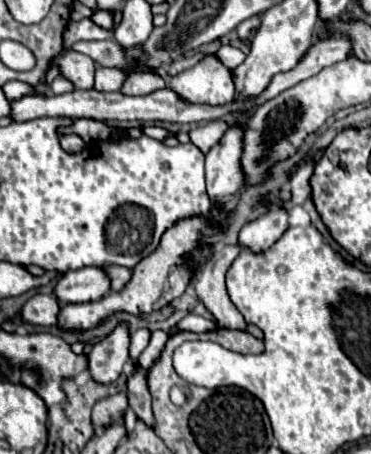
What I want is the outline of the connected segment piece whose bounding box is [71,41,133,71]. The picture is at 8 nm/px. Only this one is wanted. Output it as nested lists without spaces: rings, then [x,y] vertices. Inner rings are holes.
[[[77,41],[71,49],[89,55],[103,67],[119,67],[127,71],[133,65],[133,61],[127,61],[123,57],[123,51],[117,41]]]

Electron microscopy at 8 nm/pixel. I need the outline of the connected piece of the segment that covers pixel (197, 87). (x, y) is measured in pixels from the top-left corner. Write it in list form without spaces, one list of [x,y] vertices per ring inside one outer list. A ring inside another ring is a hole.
[[[209,55],[195,67],[179,73],[169,85],[191,103],[221,105],[235,95],[233,75],[215,55]]]

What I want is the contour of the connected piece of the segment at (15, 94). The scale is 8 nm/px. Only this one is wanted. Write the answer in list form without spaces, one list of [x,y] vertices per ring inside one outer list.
[[[18,80],[7,82],[2,89],[7,93],[7,99],[10,101],[20,100],[24,96],[39,95],[32,85]]]

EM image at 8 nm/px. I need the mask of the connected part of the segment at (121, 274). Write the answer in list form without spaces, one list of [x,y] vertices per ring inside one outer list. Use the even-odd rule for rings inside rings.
[[[113,265],[113,267],[105,267],[105,271],[109,273],[109,277],[111,277],[111,289],[113,291],[121,291],[127,283],[129,283],[129,279],[131,279],[131,273],[133,273],[133,269],[127,269],[127,267],[117,267],[117,265]]]

